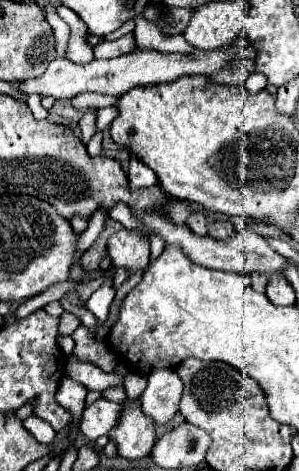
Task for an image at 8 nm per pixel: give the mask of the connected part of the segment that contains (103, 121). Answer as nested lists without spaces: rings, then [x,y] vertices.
[[[115,106],[105,107],[100,109],[97,114],[96,128],[97,131],[103,131],[106,126],[110,125],[114,118],[118,115]]]

